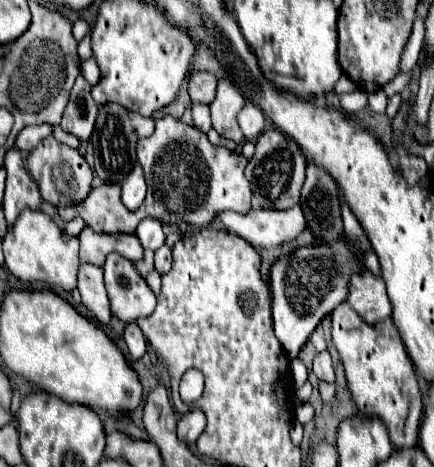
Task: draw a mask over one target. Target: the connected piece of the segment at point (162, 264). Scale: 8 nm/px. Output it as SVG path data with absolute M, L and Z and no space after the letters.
M165 244L159 250L155 250L155 270L159 274L165 274L171 270L171 248L167 248Z

